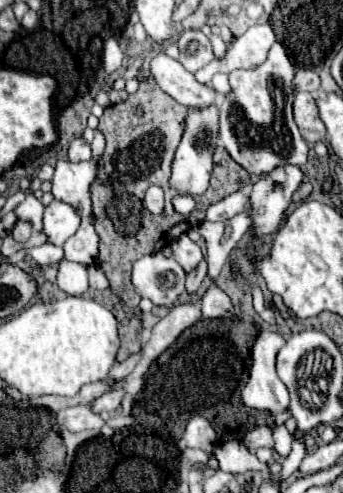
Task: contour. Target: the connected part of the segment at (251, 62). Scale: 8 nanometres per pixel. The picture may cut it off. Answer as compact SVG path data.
M269 24L251 26L243 36L239 36L237 42L231 44L225 60L215 64L215 72L233 72L237 68L255 68L265 62L269 48L275 42L273 28Z

